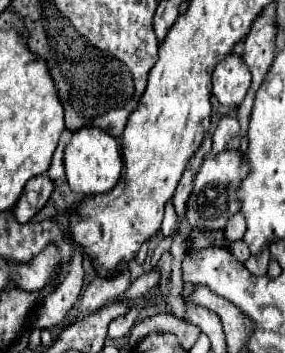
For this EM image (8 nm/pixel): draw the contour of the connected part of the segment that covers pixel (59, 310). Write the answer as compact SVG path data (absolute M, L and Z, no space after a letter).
M73 250L73 258L69 264L67 274L61 278L57 288L43 298L43 304L37 312L37 318L33 320L35 328L53 328L61 324L67 316L67 312L73 308L73 304L79 298L79 292L83 288L83 256L81 250Z

